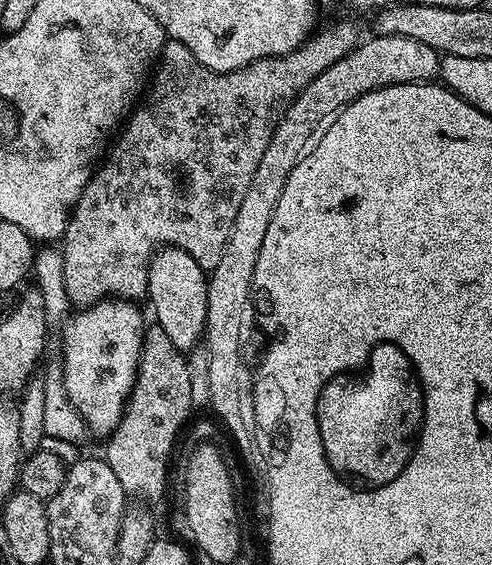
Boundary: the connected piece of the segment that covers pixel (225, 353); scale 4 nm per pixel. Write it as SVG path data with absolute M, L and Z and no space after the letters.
M370 35L370 38L355 45L354 50L332 63L328 71L320 71L316 79L299 91L297 97L290 102L286 112L278 119L274 127L274 134L260 159L260 167L256 167L256 175L252 175L252 183L248 183L248 191L240 203L240 211L236 211L236 223L230 232L224 255L220 263L209 274L206 286L208 287L208 315L206 316L206 331L204 334L204 347L208 351L208 391L210 392L209 408L214 409L213 416L238 440L242 453L252 464L263 464L262 454L258 451L258 440L254 438L254 403L248 399L248 385L244 380L244 366L242 352L248 339L248 327L253 318L252 290L254 288L254 272L256 259L260 259L260 243L264 243L264 235L268 232L268 223L274 214L276 203L284 191L284 183L288 183L288 175L292 175L292 167L303 159L308 159L312 151L320 143L322 132L326 130L332 118L346 105L351 105L360 95L383 89L389 85L421 85L430 83L439 76L440 55L432 47L420 43L420 39L404 39L404 35Z

